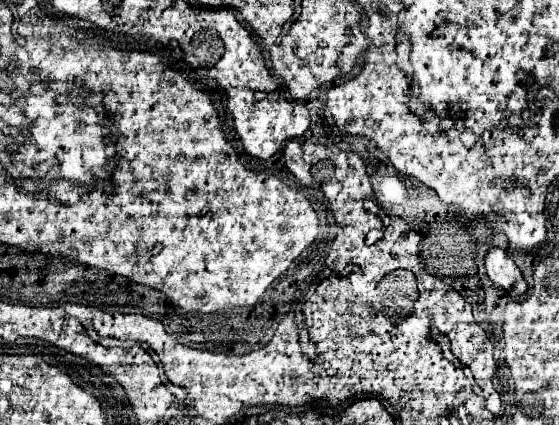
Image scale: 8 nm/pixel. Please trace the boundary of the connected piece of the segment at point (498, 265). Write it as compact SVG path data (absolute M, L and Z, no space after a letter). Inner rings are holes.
M491 248L487 252L485 268L489 280L509 296L521 296L527 292L527 282L523 280L521 270L501 248Z

